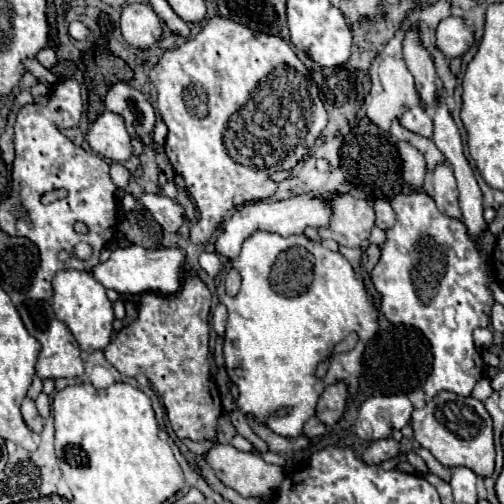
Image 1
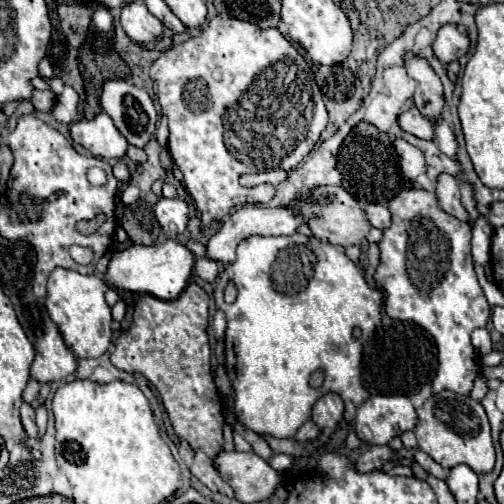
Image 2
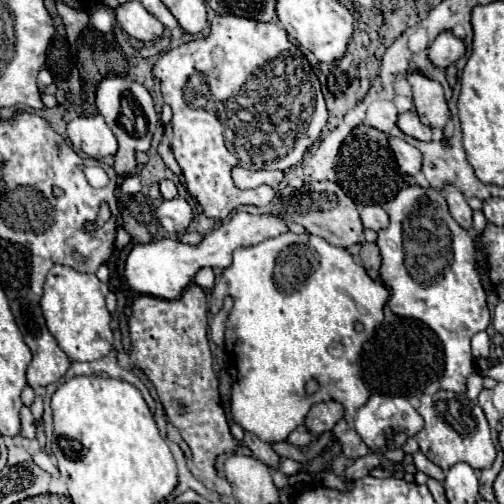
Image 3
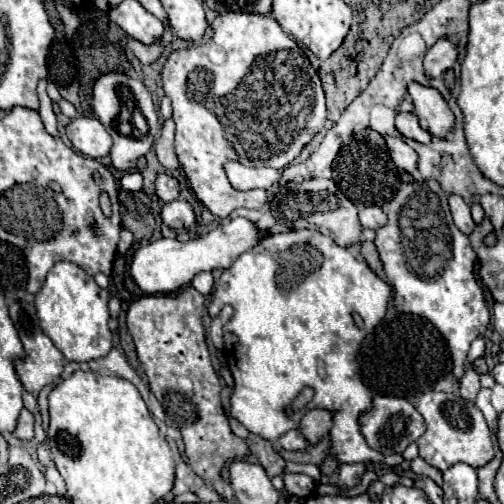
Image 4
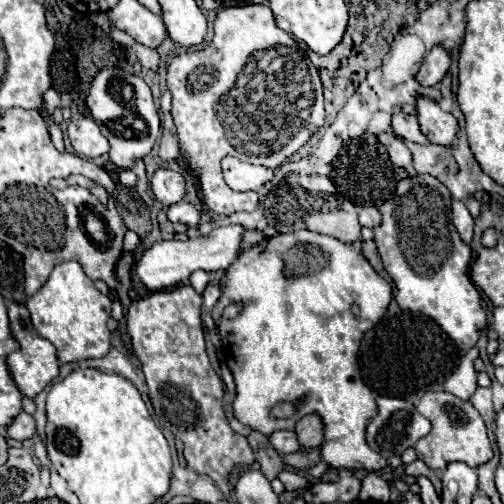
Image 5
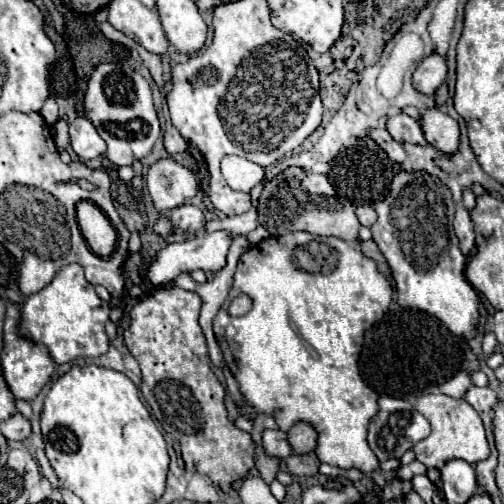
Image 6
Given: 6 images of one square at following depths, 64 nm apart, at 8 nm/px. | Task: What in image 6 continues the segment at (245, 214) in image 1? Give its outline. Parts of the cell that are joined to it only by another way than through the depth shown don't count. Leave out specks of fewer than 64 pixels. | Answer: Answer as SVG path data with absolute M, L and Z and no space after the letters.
M218 230L212 234L198 234L196 238L184 240L184 242L172 242L166 244L148 264L148 268L144 270L144 276L148 278L148 282L152 286L166 286L172 280L176 280L180 274L184 272L192 272L192 270L204 270L204 272L218 272L226 266L226 254L230 250L232 244L232 234L226 230Z

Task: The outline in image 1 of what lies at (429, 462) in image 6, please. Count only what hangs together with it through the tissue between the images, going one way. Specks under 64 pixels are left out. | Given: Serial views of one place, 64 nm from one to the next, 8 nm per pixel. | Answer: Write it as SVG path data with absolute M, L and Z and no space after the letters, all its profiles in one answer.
M440 392L422 410L412 412L410 420L414 438L422 448L428 448L434 458L448 468L466 466L474 474L486 478L494 472L494 442L492 442L492 418L484 404L472 396L458 396L454 392Z

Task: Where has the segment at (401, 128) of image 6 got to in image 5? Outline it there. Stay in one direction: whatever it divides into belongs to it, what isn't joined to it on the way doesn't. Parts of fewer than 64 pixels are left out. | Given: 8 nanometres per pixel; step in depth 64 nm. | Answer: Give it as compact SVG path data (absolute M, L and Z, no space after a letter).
M394 114L392 118L392 128L394 128L394 134L404 138L404 140L410 140L410 142L418 142L418 144L428 144L428 138L420 132L420 126L418 126L418 120L414 114Z

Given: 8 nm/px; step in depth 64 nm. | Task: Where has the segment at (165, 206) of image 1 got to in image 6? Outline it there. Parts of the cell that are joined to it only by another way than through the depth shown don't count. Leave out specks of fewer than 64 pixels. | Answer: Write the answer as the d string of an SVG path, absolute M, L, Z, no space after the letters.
M182 204L180 208L172 208L172 212L168 212L168 218L172 224L176 224L178 228L190 234L196 234L204 226L202 210L192 204Z

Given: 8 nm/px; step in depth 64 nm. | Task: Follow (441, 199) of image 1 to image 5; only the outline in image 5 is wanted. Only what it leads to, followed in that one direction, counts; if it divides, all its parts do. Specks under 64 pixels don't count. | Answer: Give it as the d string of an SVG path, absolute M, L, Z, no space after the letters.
M454 200L454 202L452 202L452 222L454 222L458 234L462 236L462 240L464 240L464 242L470 242L470 240L472 240L474 218L470 216L466 204L460 202L460 200Z

